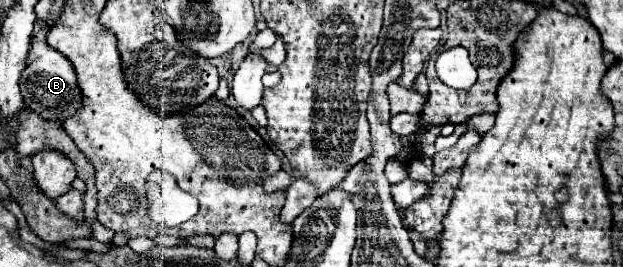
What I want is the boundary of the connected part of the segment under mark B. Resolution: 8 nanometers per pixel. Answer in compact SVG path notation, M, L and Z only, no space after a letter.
M41 31L31 41L31 51L27 55L27 67L21 73L19 87L21 87L25 105L45 121L57 121L63 125L83 105L83 95L77 85L75 69L71 67L65 55L61 55L59 51L55 51L53 47L45 43L45 33L41 35Z

